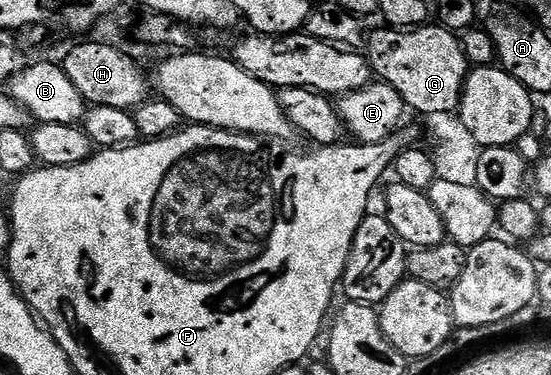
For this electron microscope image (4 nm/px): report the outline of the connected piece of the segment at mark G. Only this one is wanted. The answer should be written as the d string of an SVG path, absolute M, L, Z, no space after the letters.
M423 24L415 29L381 29L368 38L371 71L381 81L396 88L411 111L419 110L422 116L455 113L459 109L468 73L459 35L437 24Z

